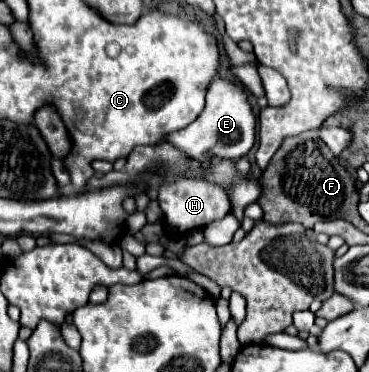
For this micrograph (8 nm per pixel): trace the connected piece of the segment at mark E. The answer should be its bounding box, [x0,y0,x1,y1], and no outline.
[162,78,256,162]

